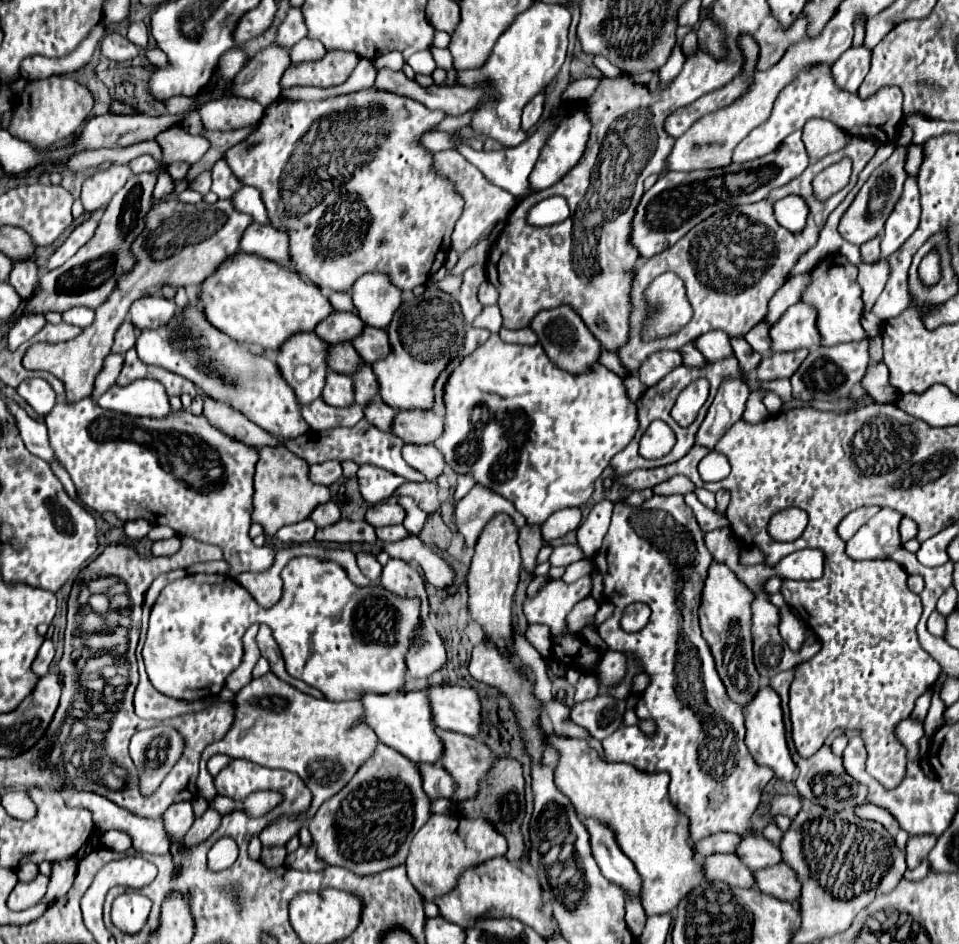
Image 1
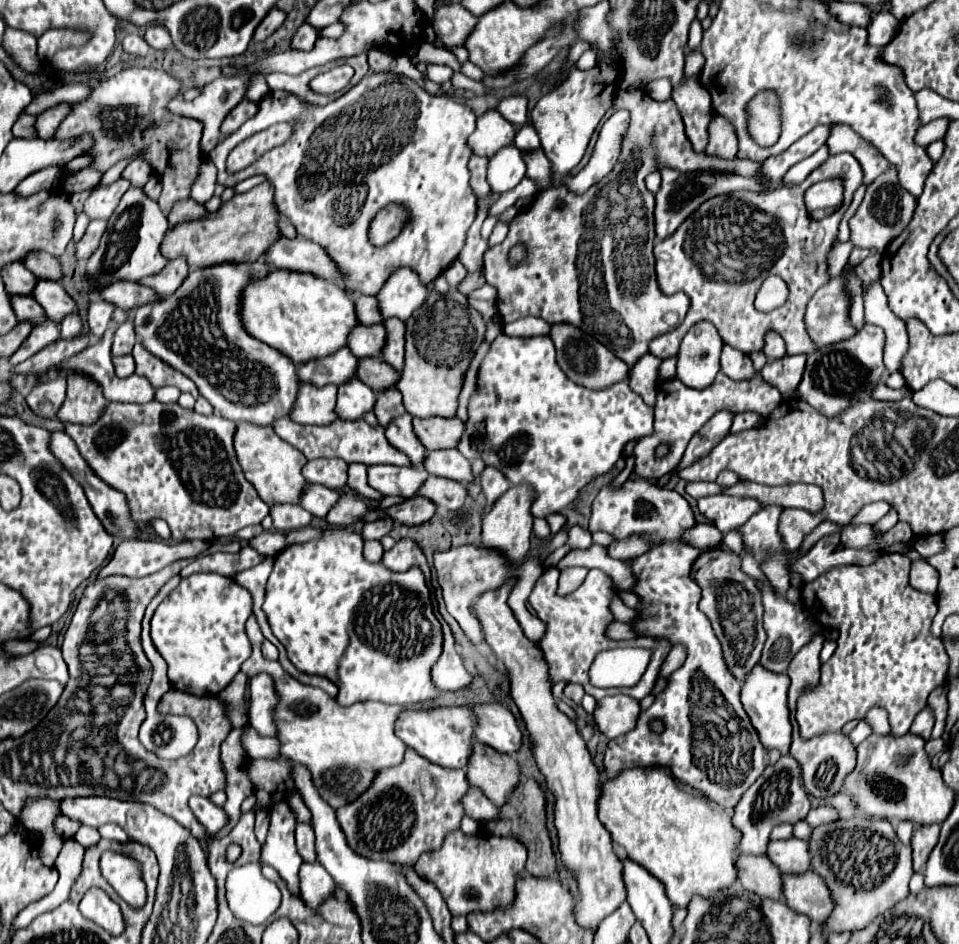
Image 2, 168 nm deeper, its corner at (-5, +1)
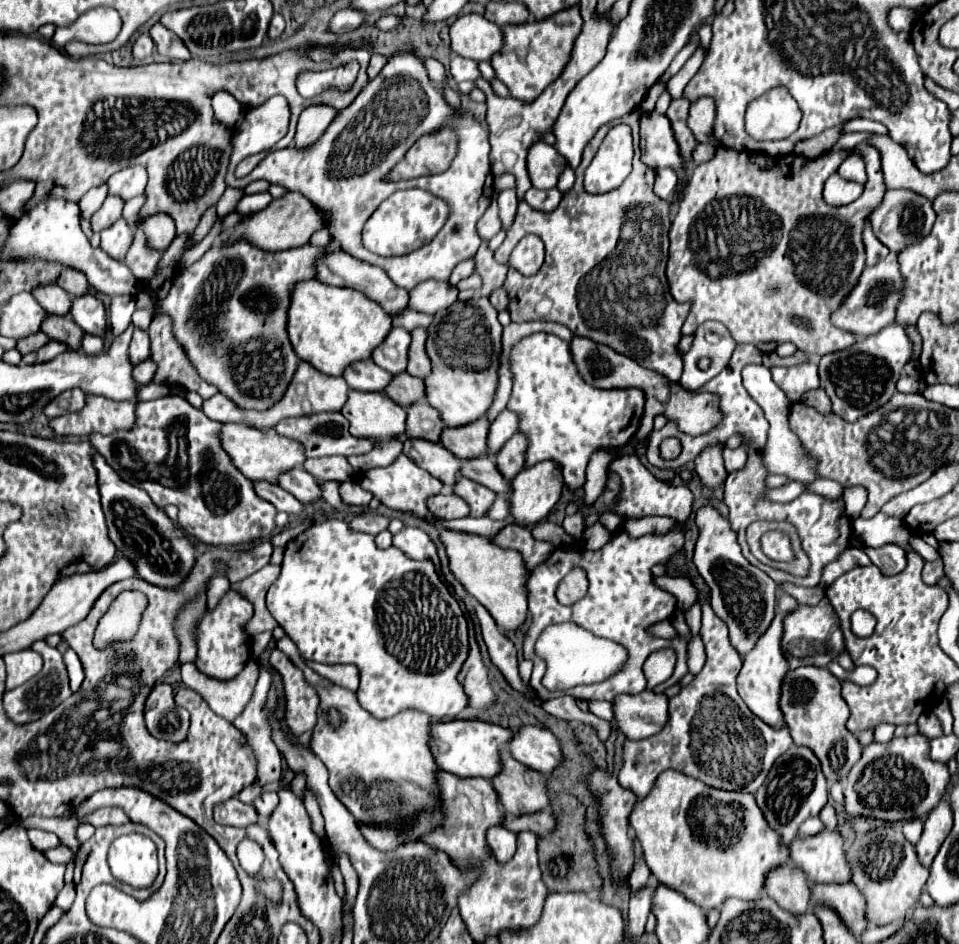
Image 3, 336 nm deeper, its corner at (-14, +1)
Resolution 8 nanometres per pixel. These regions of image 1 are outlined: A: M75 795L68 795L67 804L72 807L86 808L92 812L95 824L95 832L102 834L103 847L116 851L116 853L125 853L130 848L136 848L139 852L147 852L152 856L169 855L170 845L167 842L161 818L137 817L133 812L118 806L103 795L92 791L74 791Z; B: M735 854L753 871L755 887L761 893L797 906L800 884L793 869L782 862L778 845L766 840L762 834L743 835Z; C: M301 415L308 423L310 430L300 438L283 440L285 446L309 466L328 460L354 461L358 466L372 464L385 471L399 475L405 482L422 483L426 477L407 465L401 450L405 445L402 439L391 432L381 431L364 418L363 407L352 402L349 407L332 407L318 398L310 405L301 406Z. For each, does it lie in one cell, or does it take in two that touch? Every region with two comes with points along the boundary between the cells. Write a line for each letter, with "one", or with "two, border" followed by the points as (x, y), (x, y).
A: two, border (102, 834), (111, 829), (125, 832), (130, 837), (133, 847)
B: two, border (781, 862), (778, 861), (770, 866), (758, 868), (753, 872)
C: two, border (363, 418), (352, 426), (336, 426), (325, 430), (311, 431)

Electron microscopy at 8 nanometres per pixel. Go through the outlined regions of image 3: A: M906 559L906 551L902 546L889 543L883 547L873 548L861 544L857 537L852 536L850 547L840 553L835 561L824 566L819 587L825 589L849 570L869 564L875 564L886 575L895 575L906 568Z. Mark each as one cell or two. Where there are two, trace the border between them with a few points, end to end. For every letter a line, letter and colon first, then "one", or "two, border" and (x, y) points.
A: two, border (850, 547), (853, 546), (861, 550), (871, 563)

